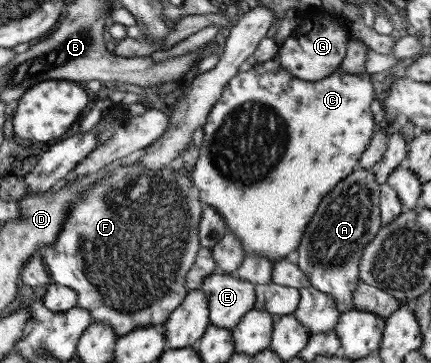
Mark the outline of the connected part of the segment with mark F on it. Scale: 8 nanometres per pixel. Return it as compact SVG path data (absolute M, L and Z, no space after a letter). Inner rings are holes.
M121 161L119 167L115 164L115 168L110 168L107 172L109 172L109 175L105 175L101 181L93 183L81 195L81 199L75 199L71 203L69 215L65 217L66 221L62 224L62 231L58 234L57 239L49 247L39 247L37 253L48 270L50 281L75 292L76 306L81 307L81 309L87 309L92 322L109 325L113 329L115 337L118 338L123 337L125 333L129 333L133 329L139 329L139 327L162 325L168 318L168 315L183 301L187 291L185 287L186 273L193 265L200 248L199 238L197 238L197 225L201 217L202 204L199 201L197 190L190 181L190 177L186 177L180 171L174 172L169 167L145 175L145 171L143 171L143 168L140 167L137 161L131 161L131 163Z

